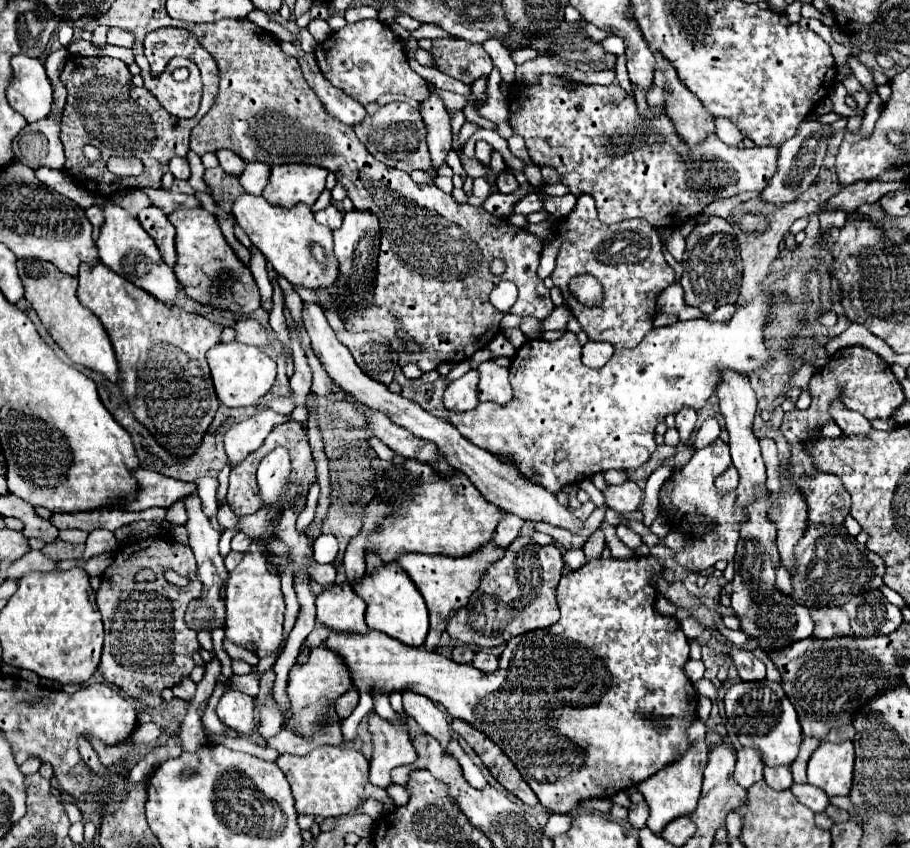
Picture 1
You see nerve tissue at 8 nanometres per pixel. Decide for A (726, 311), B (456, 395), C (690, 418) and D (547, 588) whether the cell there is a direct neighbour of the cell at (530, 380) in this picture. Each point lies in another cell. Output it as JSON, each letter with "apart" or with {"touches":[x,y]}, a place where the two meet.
{"A":{"touches":[720,320]},"B":{"touches":[464,411]},"C":{"touches":[686,405]},"D":"apart"}

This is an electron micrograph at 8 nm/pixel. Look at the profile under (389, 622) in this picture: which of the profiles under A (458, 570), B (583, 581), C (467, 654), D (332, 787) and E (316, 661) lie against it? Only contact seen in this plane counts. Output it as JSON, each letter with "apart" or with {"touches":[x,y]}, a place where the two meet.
{"A":{"touches":[420,595]},"B":{"touches":[395,639]},"C":"apart","D":"apart","E":"apart"}

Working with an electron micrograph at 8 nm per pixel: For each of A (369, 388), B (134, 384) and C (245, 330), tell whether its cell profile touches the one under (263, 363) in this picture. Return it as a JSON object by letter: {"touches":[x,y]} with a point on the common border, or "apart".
{"A":"apart","B":{"touches":[214,390]},"C":{"touches":[249,344]}}

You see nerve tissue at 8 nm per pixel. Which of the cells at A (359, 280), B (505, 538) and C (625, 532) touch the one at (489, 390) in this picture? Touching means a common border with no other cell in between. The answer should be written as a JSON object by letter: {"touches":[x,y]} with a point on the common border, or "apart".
{"A":"apart","B":"apart","C":"apart"}

